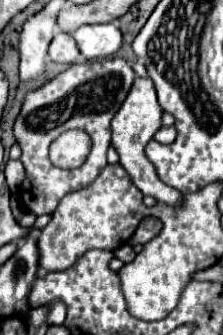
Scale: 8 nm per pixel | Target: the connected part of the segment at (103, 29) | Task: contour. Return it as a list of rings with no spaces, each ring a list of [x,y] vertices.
[[[112,22],[96,24],[96,26],[82,26],[74,30],[72,38],[76,40],[82,56],[88,60],[108,58],[116,54],[118,48],[122,46],[122,34]]]

